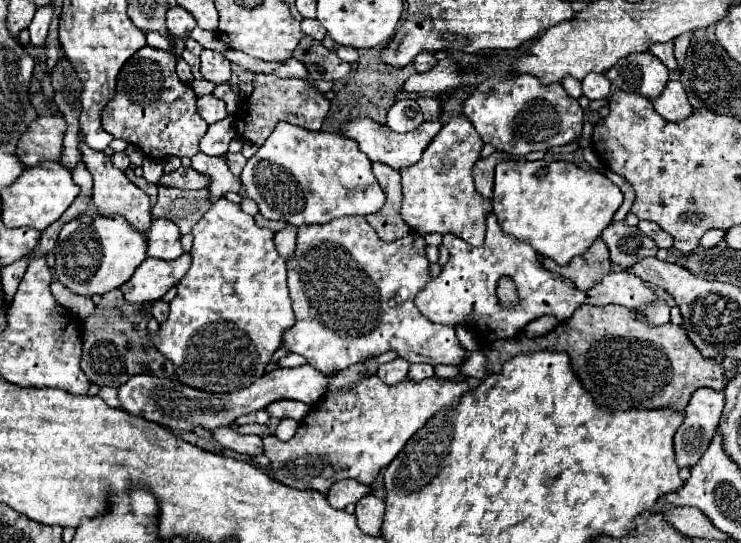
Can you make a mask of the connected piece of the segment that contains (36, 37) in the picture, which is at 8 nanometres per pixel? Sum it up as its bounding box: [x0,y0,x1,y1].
[28,5,54,47]

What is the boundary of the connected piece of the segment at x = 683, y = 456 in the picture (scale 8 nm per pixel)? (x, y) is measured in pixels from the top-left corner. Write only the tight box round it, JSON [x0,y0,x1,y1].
[674,389,724,467]

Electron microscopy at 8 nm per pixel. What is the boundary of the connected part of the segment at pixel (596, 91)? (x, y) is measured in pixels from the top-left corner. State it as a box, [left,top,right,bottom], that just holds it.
[582,73,610,101]

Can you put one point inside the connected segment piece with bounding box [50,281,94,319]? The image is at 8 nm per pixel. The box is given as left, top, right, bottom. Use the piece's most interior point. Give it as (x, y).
(77, 305)

